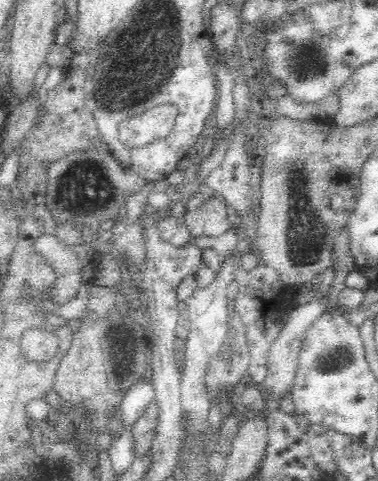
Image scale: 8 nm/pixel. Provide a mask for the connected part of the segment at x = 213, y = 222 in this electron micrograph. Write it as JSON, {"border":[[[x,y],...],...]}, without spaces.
{"border":[[[205,200],[193,212],[185,214],[185,222],[193,235],[207,235],[219,238],[228,230],[233,230],[225,201]]]}

